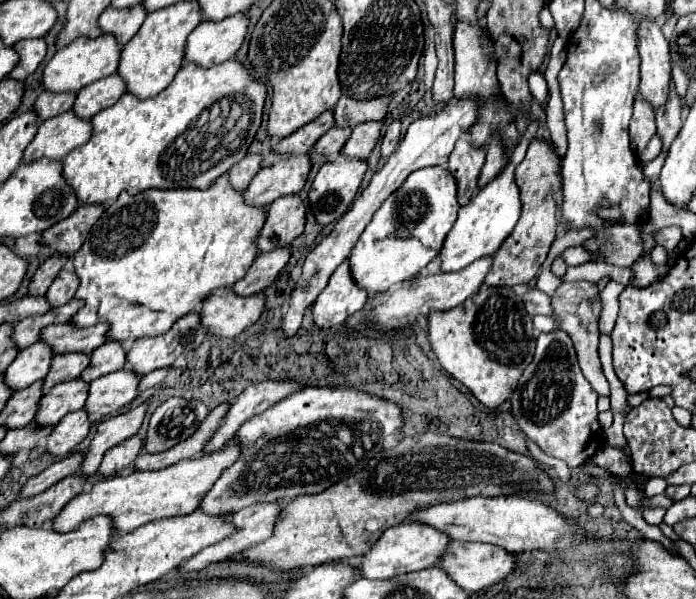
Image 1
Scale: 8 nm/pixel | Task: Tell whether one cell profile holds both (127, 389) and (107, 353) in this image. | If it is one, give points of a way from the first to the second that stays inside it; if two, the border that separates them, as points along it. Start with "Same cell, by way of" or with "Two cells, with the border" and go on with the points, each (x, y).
Two cells, with the border (90, 382), (103, 377), (103, 375), (119, 371), (119, 369), (123, 369), (127, 365)

